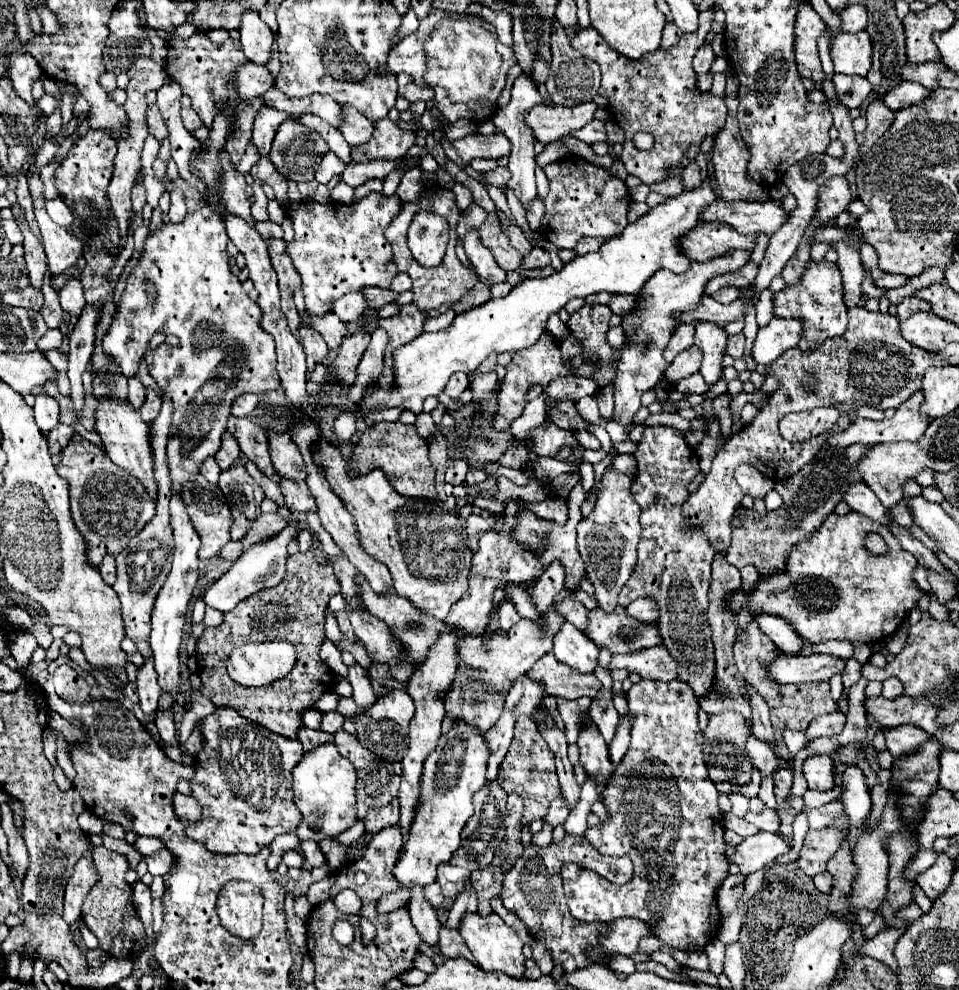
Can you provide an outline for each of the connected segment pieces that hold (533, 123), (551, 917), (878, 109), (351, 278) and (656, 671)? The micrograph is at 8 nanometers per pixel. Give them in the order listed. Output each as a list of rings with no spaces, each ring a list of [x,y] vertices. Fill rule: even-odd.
[[[594,102],[578,104],[574,108],[558,108],[554,104],[544,106],[538,104],[524,112],[524,122],[532,128],[534,136],[542,144],[550,144],[562,136],[566,136],[570,130],[578,130],[586,126],[596,112]]]
[[[566,834],[562,842],[550,844],[546,848],[528,846],[524,854],[518,858],[518,862],[512,866],[512,870],[506,874],[502,886],[504,906],[518,914],[518,918],[526,924],[534,938],[540,936],[540,940],[550,950],[554,964],[560,964],[564,972],[574,972],[592,964],[586,960],[582,950],[588,946],[598,946],[598,932],[602,932],[602,928],[608,928],[608,924],[582,924],[572,918],[560,884],[560,868],[566,862],[574,862],[582,868],[588,868],[618,885],[628,883],[633,877],[634,869],[628,854],[620,858],[600,854],[584,836]]]
[[[872,100],[866,110],[866,120],[868,120],[868,126],[864,132],[866,142],[860,146],[856,162],[860,162],[860,158],[872,148],[872,144],[890,128],[890,124],[894,122],[894,112],[890,108],[886,108],[886,104],[882,104],[882,100]]]
[[[262,156],[250,170],[252,178],[262,180],[274,190],[274,198],[278,204],[286,210],[288,218],[294,224],[294,242],[288,244],[290,258],[298,270],[302,272],[302,286],[306,296],[306,308],[312,316],[324,316],[328,312],[330,302],[334,302],[338,296],[360,290],[364,286],[380,286],[386,288],[390,280],[398,274],[394,268],[394,262],[390,260],[390,244],[384,238],[384,230],[388,228],[390,220],[398,214],[400,198],[398,196],[380,196],[370,194],[364,200],[356,204],[318,204],[316,200],[302,200],[292,202],[288,198],[288,192],[282,192],[282,174],[274,168],[274,164],[268,160],[268,156]]]
[[[662,646],[628,652],[628,654],[616,654],[616,656],[612,656],[608,670],[612,672],[616,668],[634,672],[640,678],[648,678],[648,680],[670,682],[676,678],[676,664],[674,664],[672,656],[666,652],[666,648],[662,648]]]

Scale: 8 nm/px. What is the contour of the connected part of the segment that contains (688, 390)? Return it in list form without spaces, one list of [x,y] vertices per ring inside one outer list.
[[[696,372],[684,380],[680,380],[676,384],[676,390],[682,392],[682,394],[706,394],[710,390],[710,386],[702,380],[702,376]]]

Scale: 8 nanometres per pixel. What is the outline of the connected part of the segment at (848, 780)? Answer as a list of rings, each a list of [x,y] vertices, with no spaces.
[[[850,764],[842,774],[842,800],[846,808],[848,820],[856,828],[864,828],[866,816],[870,814],[870,794],[866,786],[866,778],[856,764]]]

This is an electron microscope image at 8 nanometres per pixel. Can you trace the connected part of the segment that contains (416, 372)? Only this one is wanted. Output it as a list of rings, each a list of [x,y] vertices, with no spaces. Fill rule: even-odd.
[[[702,182],[694,190],[686,190],[678,198],[668,198],[666,204],[654,206],[646,216],[638,222],[626,226],[618,236],[612,236],[598,252],[576,256],[568,262],[560,272],[548,278],[528,278],[522,280],[512,292],[504,298],[492,298],[486,304],[472,308],[468,312],[456,314],[452,324],[438,332],[424,332],[416,340],[398,348],[394,356],[394,380],[392,390],[384,390],[378,386],[378,378],[374,378],[362,394],[358,408],[362,414],[376,410],[394,410],[394,414],[382,416],[382,420],[394,422],[400,412],[410,410],[414,414],[422,412],[422,402],[428,396],[438,396],[448,378],[454,372],[472,374],[480,362],[492,352],[508,352],[508,350],[524,350],[536,344],[536,340],[546,330],[546,320],[552,312],[564,308],[564,304],[572,298],[586,298],[596,292],[610,292],[610,294],[638,294],[646,280],[666,268],[674,274],[686,272],[690,260],[678,252],[678,236],[690,232],[690,228],[698,226],[700,210],[716,200],[710,182]]]

